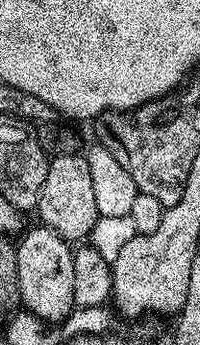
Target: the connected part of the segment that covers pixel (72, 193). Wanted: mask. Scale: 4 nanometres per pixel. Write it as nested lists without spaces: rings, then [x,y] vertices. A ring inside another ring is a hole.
[[[84,154],[55,156],[49,159],[47,177],[43,177],[43,189],[39,193],[35,215],[41,218],[38,220],[44,226],[50,227],[64,239],[70,241],[88,240],[89,234],[95,229],[99,216],[95,207],[90,166]]]

